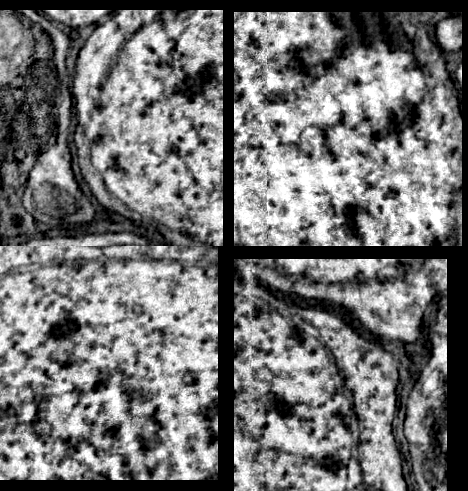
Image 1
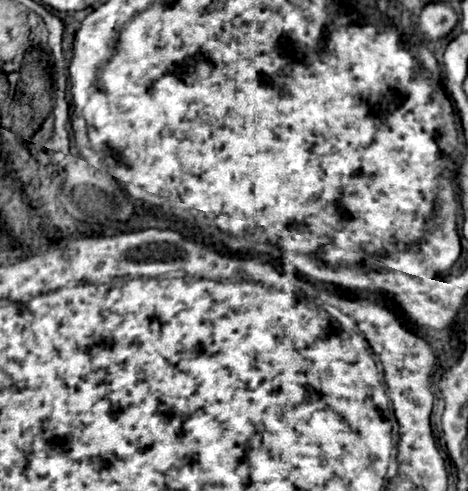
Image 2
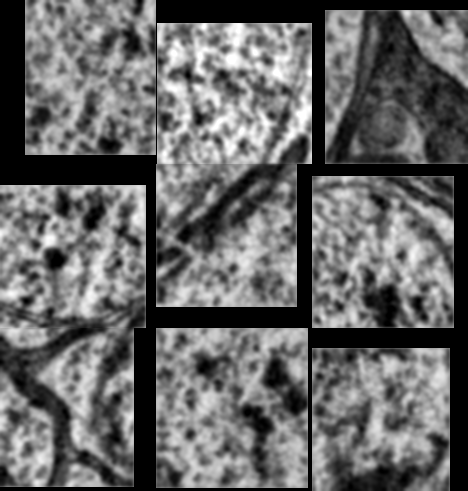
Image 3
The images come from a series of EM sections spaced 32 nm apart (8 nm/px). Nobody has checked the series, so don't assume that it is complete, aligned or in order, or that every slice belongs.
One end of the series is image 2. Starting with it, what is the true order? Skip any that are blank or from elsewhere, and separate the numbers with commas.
2, 1, 3

